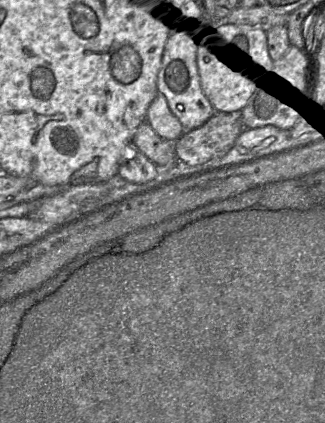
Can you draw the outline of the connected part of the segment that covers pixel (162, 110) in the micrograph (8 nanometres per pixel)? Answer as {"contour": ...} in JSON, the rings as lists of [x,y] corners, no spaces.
{"contour":[[[157,93],[151,102],[146,113],[146,121],[162,140],[178,140],[183,133],[181,123],[172,114],[166,98],[161,93]]]}

